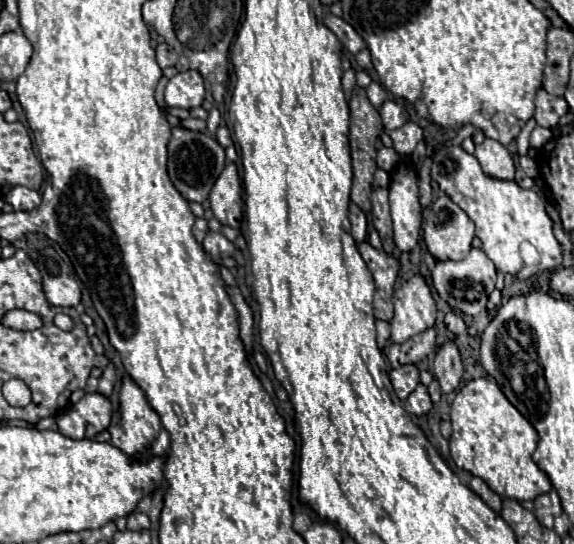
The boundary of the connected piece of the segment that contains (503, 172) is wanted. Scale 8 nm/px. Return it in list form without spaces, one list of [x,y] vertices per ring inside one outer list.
[[[486,138],[482,144],[476,146],[474,156],[478,158],[482,170],[500,180],[512,180],[514,178],[514,154],[500,144],[498,140]]]

